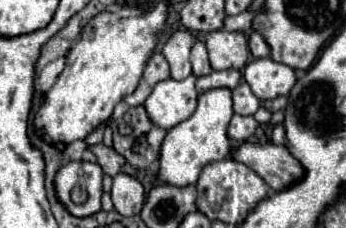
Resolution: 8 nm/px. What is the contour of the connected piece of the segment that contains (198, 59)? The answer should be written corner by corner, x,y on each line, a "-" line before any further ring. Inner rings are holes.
197,42
191,50
191,66
193,66
193,76
205,76
211,70
209,58
207,58
207,48
203,42

